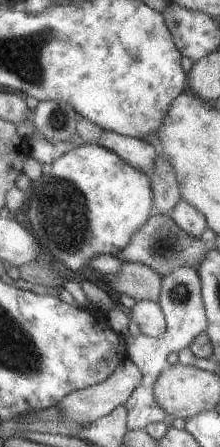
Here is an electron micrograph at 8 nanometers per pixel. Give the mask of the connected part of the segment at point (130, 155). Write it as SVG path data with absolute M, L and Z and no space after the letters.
M103 130L95 143L116 153L130 166L149 174L156 158L157 146L150 140L122 136L115 132Z

